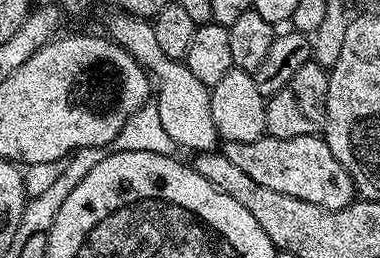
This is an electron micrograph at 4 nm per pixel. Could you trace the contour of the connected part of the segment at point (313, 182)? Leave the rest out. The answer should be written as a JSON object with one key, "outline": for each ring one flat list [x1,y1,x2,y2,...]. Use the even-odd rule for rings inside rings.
{"outline":[[317,134,291,138,263,136,251,142,223,141,220,153,228,156,228,160,232,160,240,172,272,188,272,192,284,192,284,196,296,196,296,200,308,200,308,204,329,210,339,210,355,201,354,182,344,164,332,156,332,148,328,148,325,137]]}

